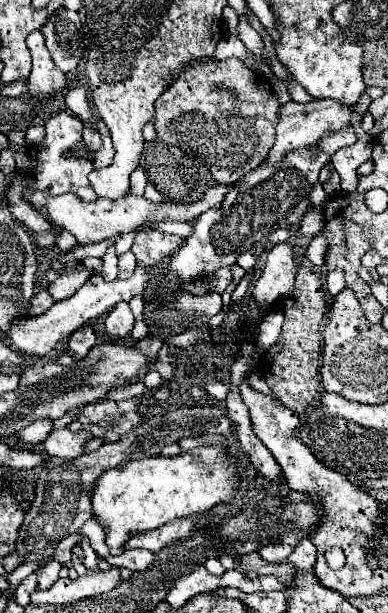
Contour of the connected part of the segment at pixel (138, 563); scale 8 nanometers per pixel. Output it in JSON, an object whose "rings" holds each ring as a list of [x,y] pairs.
{"rings":[[[129,549],[123,551],[121,555],[107,557],[107,563],[113,567],[125,567],[131,571],[143,571],[153,563],[153,553],[147,549]]]}

